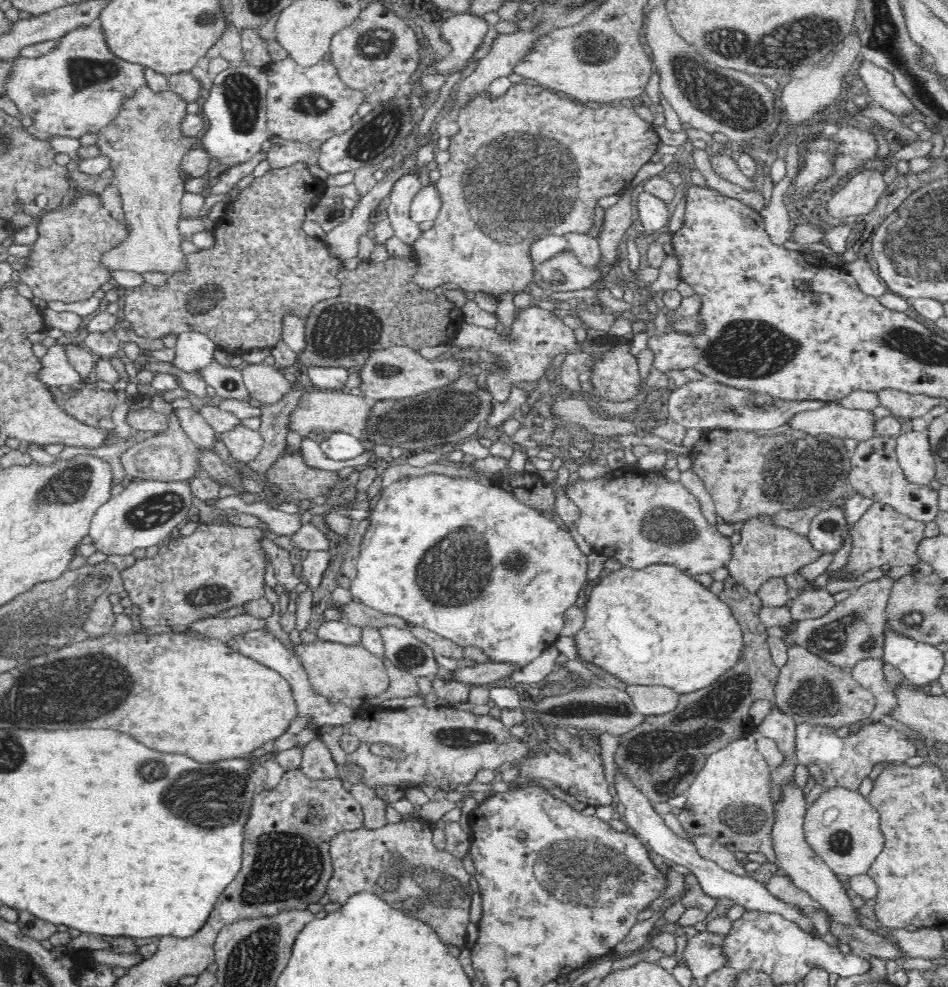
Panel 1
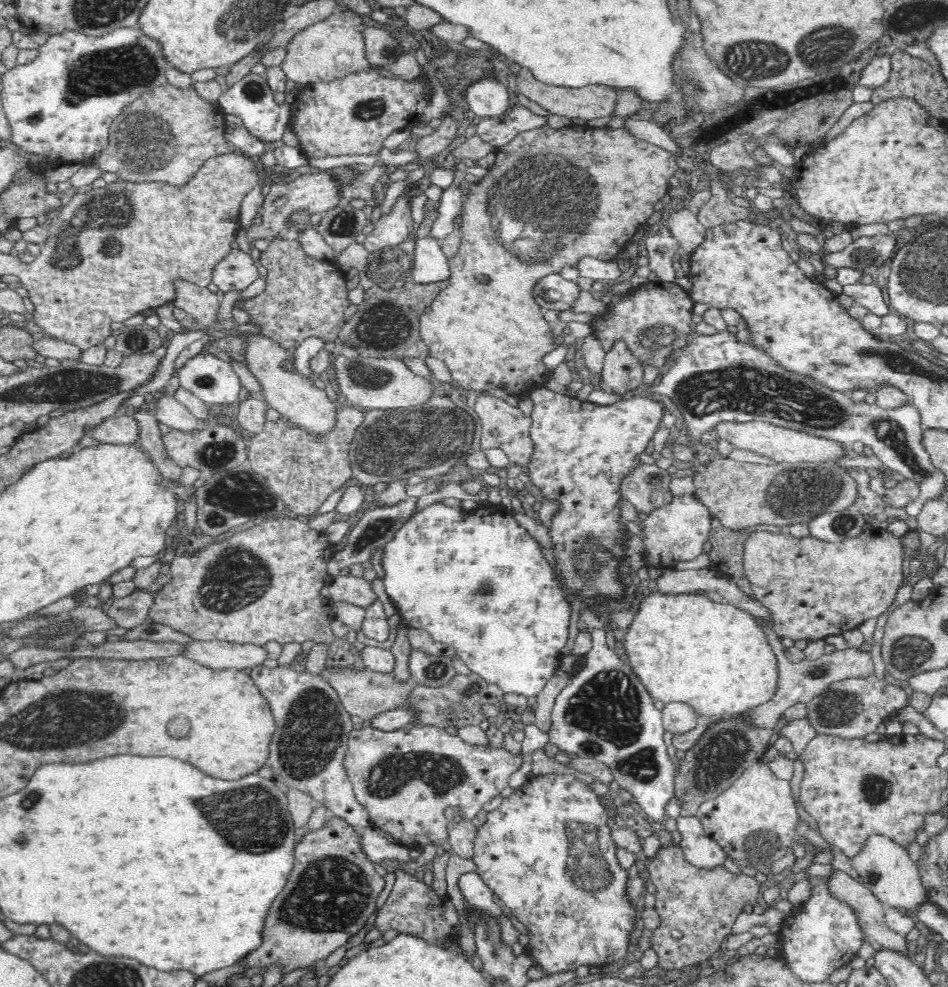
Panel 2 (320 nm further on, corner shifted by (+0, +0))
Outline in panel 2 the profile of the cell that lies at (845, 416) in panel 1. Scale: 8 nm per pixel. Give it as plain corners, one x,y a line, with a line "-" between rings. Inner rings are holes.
722,421
715,426
713,434
717,438
727,440
734,448
749,450
779,463
791,465
800,465
808,461
840,460
846,456
846,447
850,447
836,439
762,421

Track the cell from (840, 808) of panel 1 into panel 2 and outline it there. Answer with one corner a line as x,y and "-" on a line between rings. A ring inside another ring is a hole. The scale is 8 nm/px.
870,833
865,836
858,850
849,858
852,870
858,874
860,882
887,908
897,908
904,912
916,910
919,904
927,901
922,888
918,869
908,855
906,846
896,843
886,835

